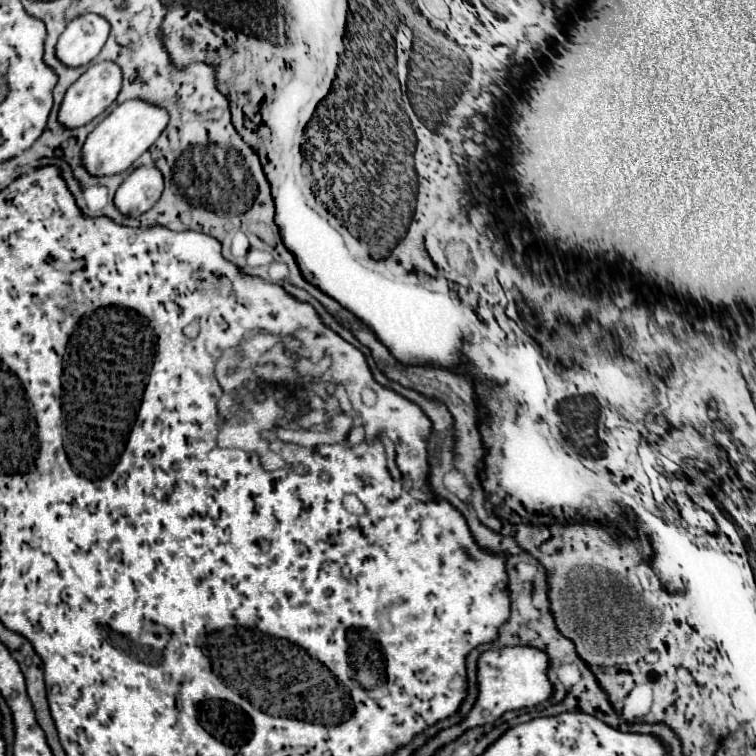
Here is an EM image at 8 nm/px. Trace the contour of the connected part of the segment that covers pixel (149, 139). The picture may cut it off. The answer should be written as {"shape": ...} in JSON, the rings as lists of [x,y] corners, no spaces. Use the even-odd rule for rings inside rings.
{"shape":[[[129,99],[121,105],[117,105],[87,137],[85,145],[83,145],[83,165],[87,167],[87,171],[91,175],[115,175],[115,173],[121,173],[125,171],[127,167],[131,167],[131,163],[141,157],[155,141],[157,137],[163,133],[163,129],[167,127],[169,123],[169,113],[153,103],[145,103],[145,99]]]}

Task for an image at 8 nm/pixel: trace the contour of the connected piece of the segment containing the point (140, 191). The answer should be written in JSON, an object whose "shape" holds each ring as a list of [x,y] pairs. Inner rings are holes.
{"shape":[[[137,167],[117,189],[115,205],[121,213],[139,217],[157,203],[163,187],[163,175],[157,167]]]}

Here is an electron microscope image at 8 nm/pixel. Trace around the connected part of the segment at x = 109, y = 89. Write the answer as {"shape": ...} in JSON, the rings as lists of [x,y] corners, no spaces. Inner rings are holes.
{"shape":[[[103,61],[87,67],[87,71],[67,89],[59,111],[59,121],[69,129],[87,125],[91,119],[101,115],[117,99],[121,91],[121,83],[123,83],[123,71],[113,61]]]}

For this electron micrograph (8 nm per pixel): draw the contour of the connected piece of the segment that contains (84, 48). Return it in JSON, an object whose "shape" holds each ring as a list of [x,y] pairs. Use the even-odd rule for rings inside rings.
{"shape":[[[81,15],[67,25],[57,43],[57,57],[67,67],[89,65],[109,37],[109,21],[101,15]]]}

